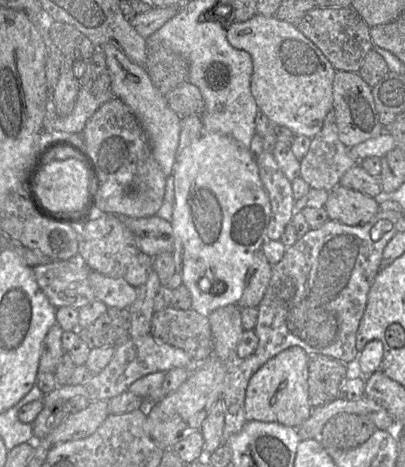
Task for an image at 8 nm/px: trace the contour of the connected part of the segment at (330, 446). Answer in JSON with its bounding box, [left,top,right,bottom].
[318,413,376,451]

